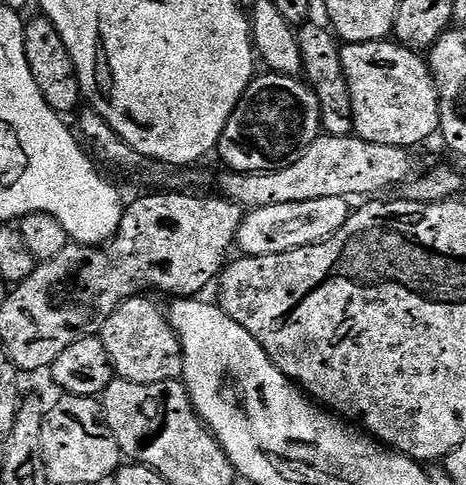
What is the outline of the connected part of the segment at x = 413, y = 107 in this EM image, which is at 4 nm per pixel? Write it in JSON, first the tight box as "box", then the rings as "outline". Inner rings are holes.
{"box":[341,39,441,149],"outline":[[[380,39],[345,43],[341,56],[351,89],[353,131],[360,138],[411,149],[440,130],[441,103],[433,73],[422,54],[395,41]]]}

